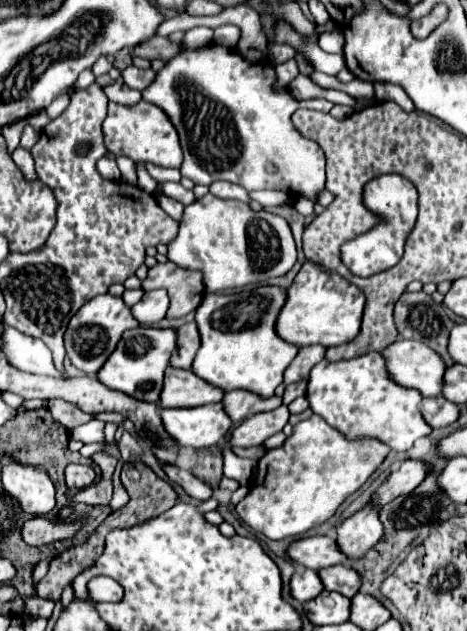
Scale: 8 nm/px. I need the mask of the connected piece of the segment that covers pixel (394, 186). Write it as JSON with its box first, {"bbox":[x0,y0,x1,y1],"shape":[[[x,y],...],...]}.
{"bbox":[340,175,416,277],"shape":[[[382,175],[364,185],[364,207],[374,213],[378,221],[366,233],[346,241],[340,247],[342,263],[350,269],[350,273],[358,277],[368,277],[390,269],[392,265],[396,265],[396,261],[400,261],[404,253],[404,243],[416,223],[416,199],[416,187],[400,175]]]}

